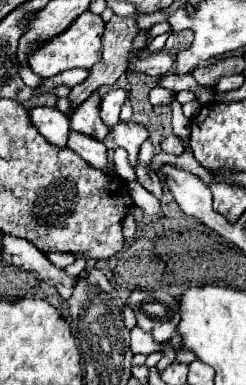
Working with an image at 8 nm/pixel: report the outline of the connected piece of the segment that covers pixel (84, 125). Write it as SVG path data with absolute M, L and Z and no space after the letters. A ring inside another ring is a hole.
M94 91L84 103L80 103L80 107L76 107L76 111L72 113L70 129L102 141L108 135L108 127L104 127L104 121L100 119L100 99L102 95Z

